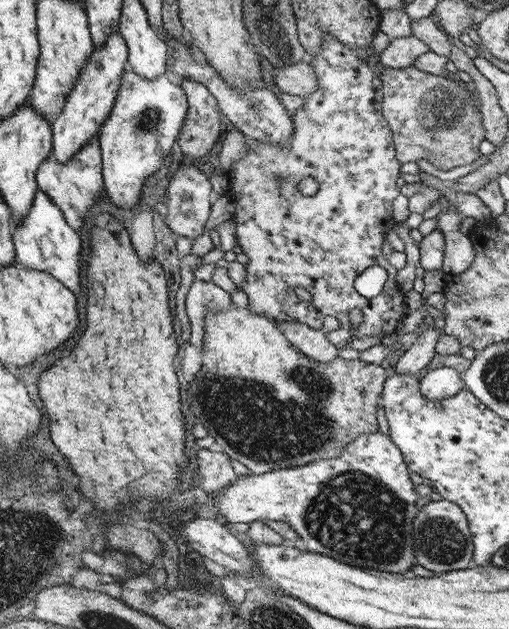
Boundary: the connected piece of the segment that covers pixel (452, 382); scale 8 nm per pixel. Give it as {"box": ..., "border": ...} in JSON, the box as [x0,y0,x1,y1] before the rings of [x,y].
{"box":[421,368,465,402],"border":[[[455,368],[427,370],[421,376],[421,396],[429,402],[447,400],[463,388],[465,388],[465,384],[463,384],[463,380],[459,380]]]}

